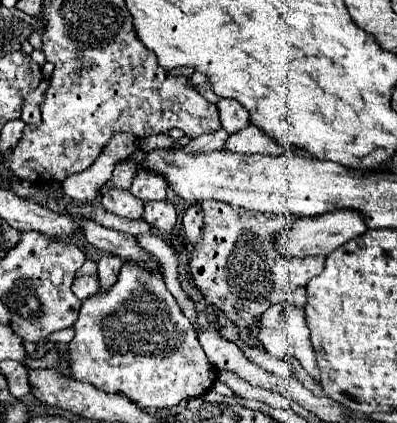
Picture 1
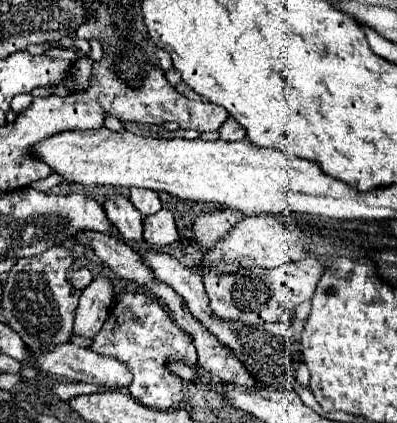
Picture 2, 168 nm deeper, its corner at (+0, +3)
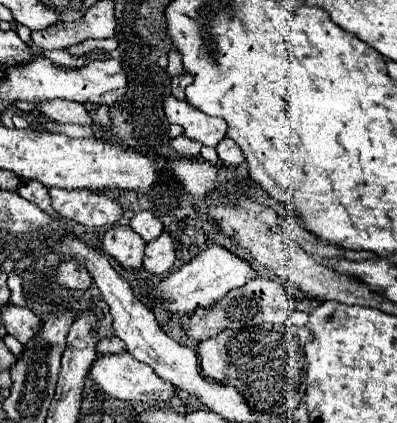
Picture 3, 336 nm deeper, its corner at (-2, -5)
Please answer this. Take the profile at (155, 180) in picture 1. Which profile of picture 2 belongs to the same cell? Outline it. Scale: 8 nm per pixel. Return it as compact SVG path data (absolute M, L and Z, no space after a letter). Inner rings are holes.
M133 188L129 200L141 212L141 216L151 216L151 214L155 214L155 212L161 210L161 200L159 200L159 196L157 196L155 190Z

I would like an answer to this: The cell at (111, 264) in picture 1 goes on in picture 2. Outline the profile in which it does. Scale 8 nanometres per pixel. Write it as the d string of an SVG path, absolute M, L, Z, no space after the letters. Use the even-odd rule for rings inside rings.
M105 276L93 278L93 282L83 290L79 306L75 310L73 334L93 338L107 320L113 308L113 286Z

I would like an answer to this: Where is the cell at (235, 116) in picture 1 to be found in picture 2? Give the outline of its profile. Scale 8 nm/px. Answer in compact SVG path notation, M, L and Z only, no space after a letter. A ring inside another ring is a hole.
M229 116L227 122L219 128L219 138L221 138L221 140L229 140L229 142L233 142L233 140L243 140L243 138L245 138L245 132L243 132L243 128L241 128L235 120L231 120L231 116Z

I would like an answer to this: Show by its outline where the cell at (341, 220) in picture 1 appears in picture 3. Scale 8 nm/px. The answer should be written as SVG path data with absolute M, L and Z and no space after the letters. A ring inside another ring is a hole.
M209 246L195 258L191 258L185 266L181 266L177 272L169 274L163 282L155 284L147 292L147 296L151 302L155 300L153 308L163 308L173 314L193 314L197 308L207 308L215 304L229 290L245 286L253 278L257 278L257 270L249 262L245 262L243 258L239 258L223 246Z

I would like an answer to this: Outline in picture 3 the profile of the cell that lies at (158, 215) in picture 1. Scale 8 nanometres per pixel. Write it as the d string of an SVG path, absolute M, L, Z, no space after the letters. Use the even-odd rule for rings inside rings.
M167 230L161 232L157 240L151 240L145 248L143 256L143 268L151 274L163 274L167 272L175 262L175 244Z

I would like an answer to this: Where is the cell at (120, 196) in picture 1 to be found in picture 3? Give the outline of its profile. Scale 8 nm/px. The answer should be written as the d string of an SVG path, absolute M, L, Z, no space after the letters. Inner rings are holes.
M125 224L111 226L103 236L103 248L127 270L141 268L145 240L141 240L141 236L137 236L137 232L133 232L129 226Z

